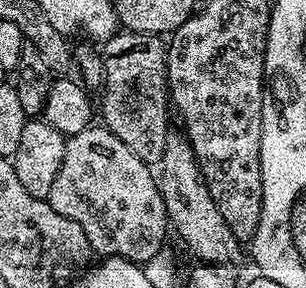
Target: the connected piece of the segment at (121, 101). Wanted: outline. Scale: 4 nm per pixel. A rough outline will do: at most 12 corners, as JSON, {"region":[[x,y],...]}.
{"region":[[118,31],[99,120],[159,166],[170,132],[165,42]]}

